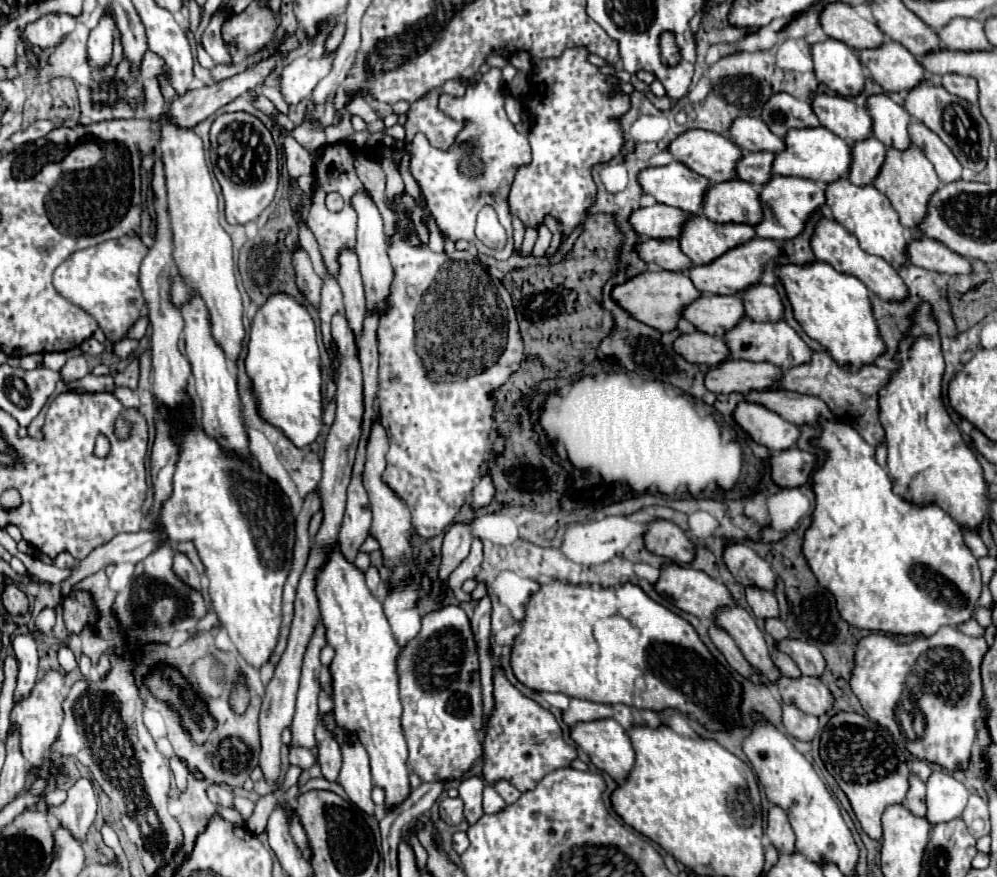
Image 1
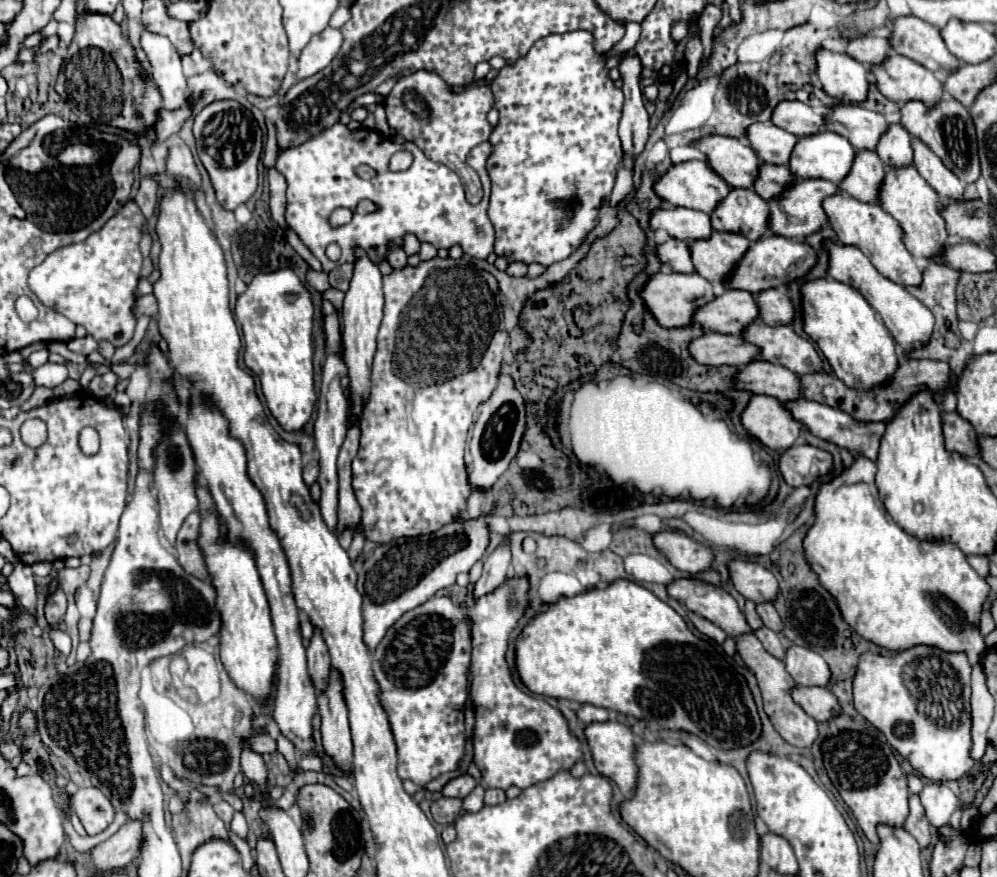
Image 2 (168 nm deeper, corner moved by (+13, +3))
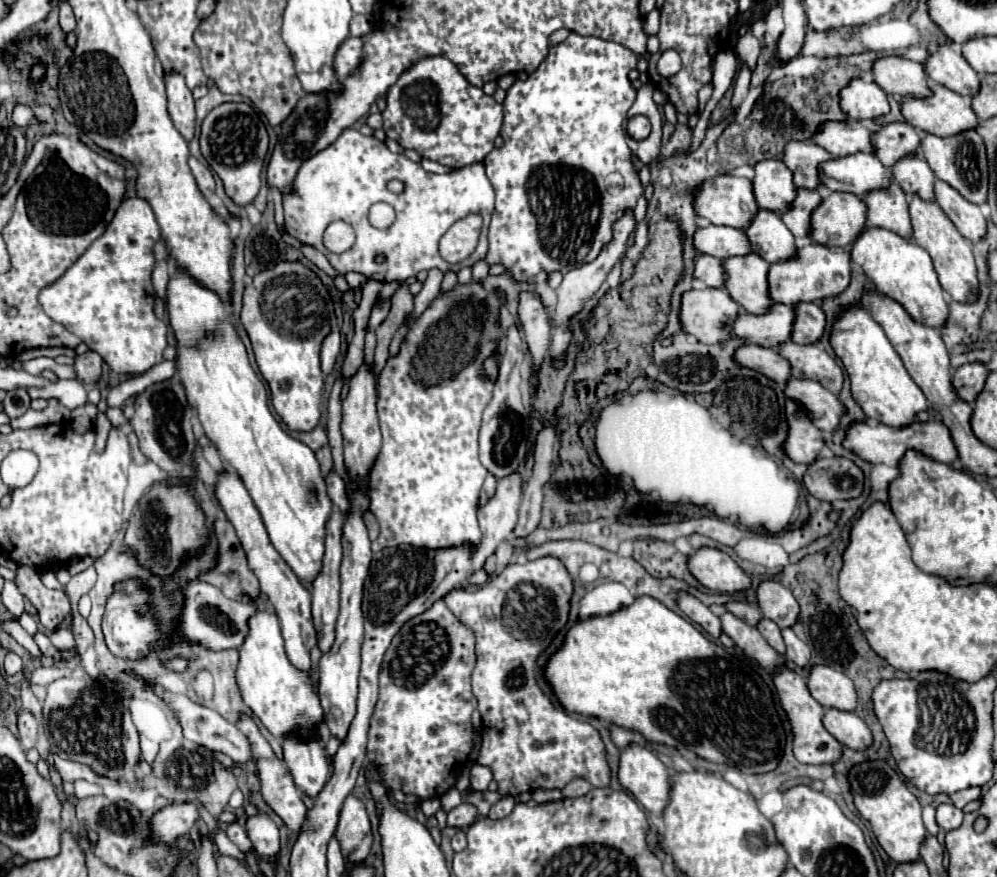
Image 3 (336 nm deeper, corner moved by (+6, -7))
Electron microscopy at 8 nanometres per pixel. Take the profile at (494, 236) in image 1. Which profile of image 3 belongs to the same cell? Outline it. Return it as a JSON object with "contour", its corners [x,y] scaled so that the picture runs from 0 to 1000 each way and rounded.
{"contour":[[[426,65],[404,81],[388,104],[384,149],[404,170],[416,170],[426,181],[450,190],[468,190],[484,184],[494,170],[505,140],[505,120],[472,97],[448,65]]]}

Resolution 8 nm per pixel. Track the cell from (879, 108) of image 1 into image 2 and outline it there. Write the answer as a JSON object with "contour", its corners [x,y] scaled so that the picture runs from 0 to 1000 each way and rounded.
{"contour":[[[893,140],[879,165],[879,174],[883,177],[889,190],[907,190],[915,188],[915,168],[913,152],[903,140]]]}

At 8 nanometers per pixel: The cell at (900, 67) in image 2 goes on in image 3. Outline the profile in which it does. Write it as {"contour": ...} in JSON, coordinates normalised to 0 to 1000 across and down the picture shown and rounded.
{"contour":[[[936,97],[934,101],[936,101],[936,111],[932,111],[932,113],[926,113],[926,115],[916,113],[916,111],[906,113],[904,129],[906,129],[910,140],[914,140],[918,147],[922,147],[926,152],[934,152],[934,154],[940,154],[940,156],[954,156],[954,154],[966,152],[970,147],[980,147],[982,136],[980,136],[978,127],[974,124],[972,113],[952,104],[946,97]]]}

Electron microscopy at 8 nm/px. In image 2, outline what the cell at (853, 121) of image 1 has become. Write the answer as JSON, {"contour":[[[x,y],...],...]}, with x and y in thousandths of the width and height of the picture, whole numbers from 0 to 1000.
{"contour":[[[837,120],[826,131],[828,147],[849,156],[859,170],[877,170],[883,154],[891,145],[887,131],[871,127],[863,120]]]}

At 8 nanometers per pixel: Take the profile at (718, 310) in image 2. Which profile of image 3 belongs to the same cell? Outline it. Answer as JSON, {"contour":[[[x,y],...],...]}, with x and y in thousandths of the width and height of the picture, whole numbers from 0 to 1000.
{"contour":[[[777,345],[773,355],[767,359],[741,357],[739,366],[735,368],[735,382],[759,391],[763,396],[779,398],[783,391],[793,387],[795,368],[797,368],[797,350]]]}

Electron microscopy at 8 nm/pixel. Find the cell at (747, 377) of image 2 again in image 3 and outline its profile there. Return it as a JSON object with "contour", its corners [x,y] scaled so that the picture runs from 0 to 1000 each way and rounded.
{"contour":[[[791,432],[787,450],[801,457],[801,462],[805,462],[811,469],[815,482],[829,494],[836,494],[842,487],[846,471],[850,469],[842,453],[825,444],[825,439],[821,439],[819,434]]]}

